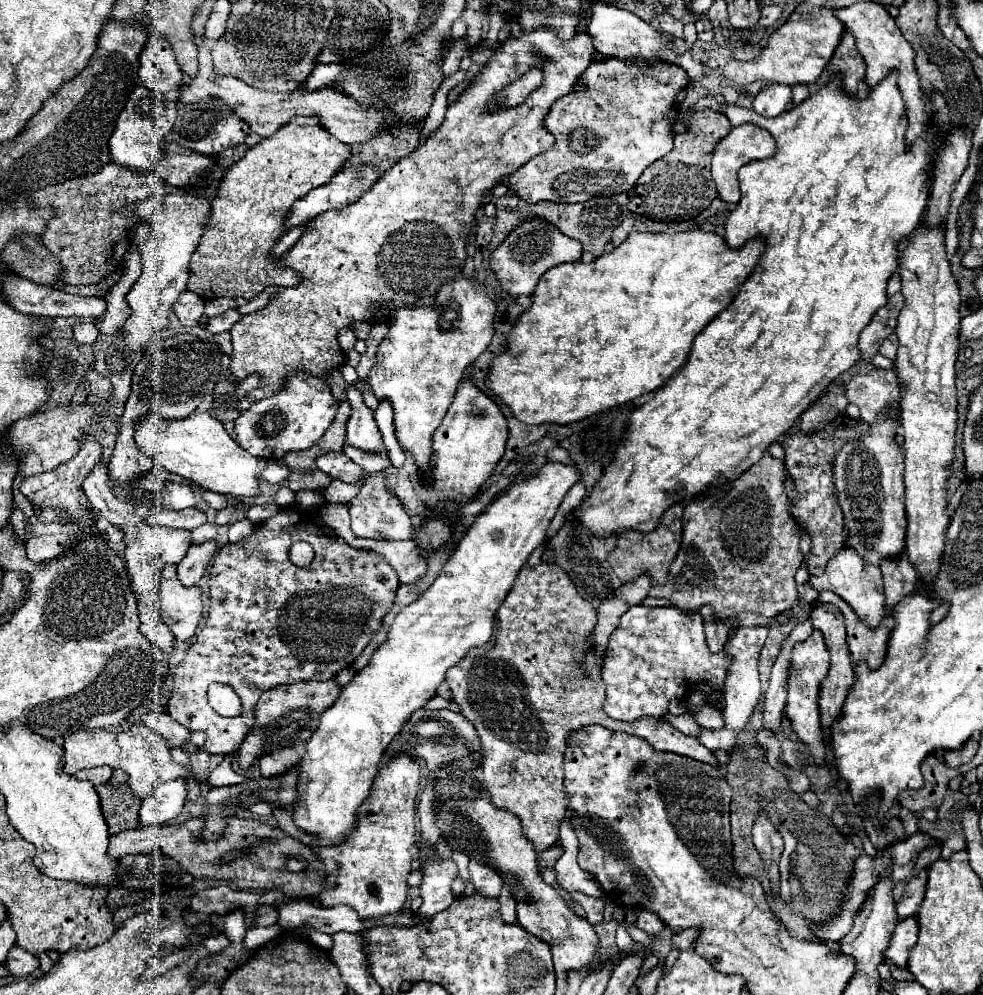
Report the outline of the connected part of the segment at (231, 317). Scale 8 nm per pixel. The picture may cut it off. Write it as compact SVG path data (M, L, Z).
M228 310L228 312L224 312L224 314L220 314L220 316L214 316L214 318L208 318L208 322L206 322L206 330L210 332L210 334L220 334L220 332L228 332L238 320L240 320L242 316L240 316L240 312L238 310Z

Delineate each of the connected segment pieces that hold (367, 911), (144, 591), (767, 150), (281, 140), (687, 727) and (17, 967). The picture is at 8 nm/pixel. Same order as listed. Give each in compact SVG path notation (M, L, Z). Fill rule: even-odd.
M400 752L390 758L388 764L382 766L382 770L376 776L374 788L370 798L362 804L358 814L358 828L344 840L340 846L332 848L320 848L318 856L326 864L326 884L324 892L314 898L316 904L328 908L346 904L358 912L360 918L378 918L384 914L396 914L402 910L402 904L406 900L408 884L406 878L412 870L412 846L416 842L416 794L420 790L420 764L412 760L410 754Z
M100 462L94 472L90 472L90 476L82 482L82 490L88 496L90 504L94 510L98 510L104 520L112 522L114 526L122 528L124 532L124 544L126 544L126 564L128 564L128 574L132 578L132 586L136 590L136 604L138 604L138 614L140 614L140 632L154 642L160 650L172 654L172 644L174 644L174 636L170 634L168 626L164 624L164 620L160 618L160 596L158 596L158 586L160 586L160 572L164 570L166 564L178 564L188 548L190 548L190 532L188 530L178 530L178 528L168 528L168 526L160 526L160 524L148 524L140 518L140 514L134 510L134 506L130 502L120 502L112 488L108 486L108 474L106 474L106 462Z
M742 124L742 126L736 126L730 130L730 134L716 146L714 154L712 154L712 178L714 178L714 184L718 188L718 196L724 200L724 202L730 202L730 204L736 204L740 200L740 190L738 190L738 170L748 164L748 162L754 162L754 160L762 160L762 158L768 158L772 156L776 150L776 142L774 138L770 136L768 130L762 130L754 124Z
M314 116L310 118L292 118L284 128L276 130L270 138L264 138L256 146L248 148L244 156L230 166L230 170L224 174L218 196L212 202L212 214L210 222L204 230L200 250L196 250L196 256L192 260L200 260L200 266L196 266L196 274L192 276L192 292L202 296L202 290L198 286L208 286L208 298L256 298L266 286L296 286L300 278L294 270L278 268L274 260L268 256L270 248L280 240L284 234L284 220L288 216L288 210L292 204L306 196L312 188L328 184L332 176L338 172L338 168L348 160L350 146L342 144L340 140L334 140Z
M690 712L682 714L682 716L672 716L672 714L666 714L666 718L670 720L670 724L674 728L678 728L682 734L686 736L696 736L700 732L700 726L694 722L694 716Z
M12 946L10 954L8 954L8 960L6 960L6 968L10 970L12 976L28 976L38 966L40 966L40 962L38 962L38 958L34 954L26 952L20 946Z

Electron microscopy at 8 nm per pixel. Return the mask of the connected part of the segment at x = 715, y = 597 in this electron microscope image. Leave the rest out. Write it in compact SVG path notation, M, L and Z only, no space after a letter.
M766 452L758 464L732 484L712 492L708 498L694 498L688 502L682 516L682 546L670 568L668 582L660 588L650 588L650 596L668 598L684 612L698 612L698 608L708 604L718 618L736 616L740 612L758 612L772 618L794 606L798 598L794 574L800 568L804 554L800 550L800 528L792 516L788 516L784 474L784 462Z

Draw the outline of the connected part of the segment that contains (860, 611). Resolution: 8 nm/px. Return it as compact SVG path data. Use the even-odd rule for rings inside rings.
M844 546L836 558L832 558L826 566L826 570L820 576L810 576L808 584L822 592L822 590L830 590L834 594L838 594L858 616L860 622L864 622L868 628L878 628L880 622L886 616L886 606L884 606L884 588L882 588L882 572L876 566L866 564L854 548Z

